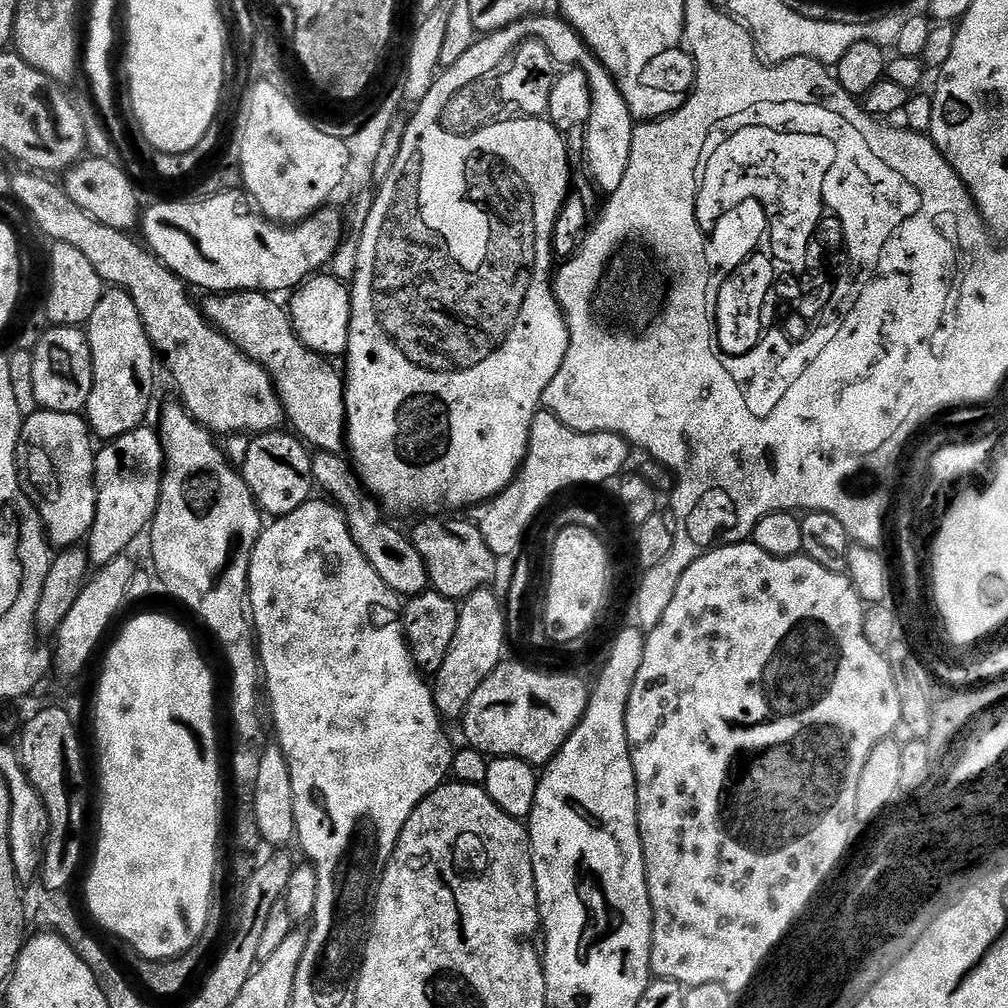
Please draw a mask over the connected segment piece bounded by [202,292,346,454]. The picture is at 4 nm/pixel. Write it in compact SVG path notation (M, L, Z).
M230 292L212 294L202 304L202 312L221 335L242 354L258 361L268 372L272 385L284 408L291 431L305 445L317 444L319 451L339 453L346 444L344 419L344 380L336 373L331 359L310 351L294 334L292 321L283 307L275 304L271 295L262 292Z

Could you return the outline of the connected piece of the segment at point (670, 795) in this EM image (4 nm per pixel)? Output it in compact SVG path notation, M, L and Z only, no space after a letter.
M751 542L721 544L697 556L696 561L686 569L674 590L674 598L670 598L670 606L666 606L666 610L662 614L662 622L658 622L658 626L654 626L654 630L647 633L644 653L642 654L642 666L638 670L638 678L634 678L634 690L630 690L630 702L626 714L626 738L630 750L630 762L634 766L636 797L638 798L638 826L642 838L642 854L646 862L646 882L652 903L652 953L650 954L650 962L652 963L653 977L661 980L673 980L684 985L685 989L717 984L733 994L747 992L765 960L779 946L780 941L792 931L800 917L807 912L809 904L817 899L818 893L829 883L830 877L837 871L835 868L839 866L840 859L847 854L848 847L852 844L852 831L857 831L858 828L856 823L858 782L862 782L862 769L866 767L866 758L870 758L870 754L874 750L874 746L878 746L878 742L889 739L893 735L902 714L898 686L895 685L894 674L887 655L874 650L874 646L870 646L870 642L866 642L864 637L865 611L866 605L860 599L858 590L847 574L825 570L823 566L818 566L818 562L814 562L809 556L801 554L790 558L778 558L774 554L766 554L766 550L762 550L758 545Z

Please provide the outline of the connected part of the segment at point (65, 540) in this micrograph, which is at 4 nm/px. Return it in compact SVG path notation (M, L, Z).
M36 410L32 417L29 415L25 419L14 444L14 476L18 481L19 491L36 508L36 513L44 523L48 543L56 550L79 545L94 526L96 457L91 439L93 440L93 437L83 415L75 412Z

